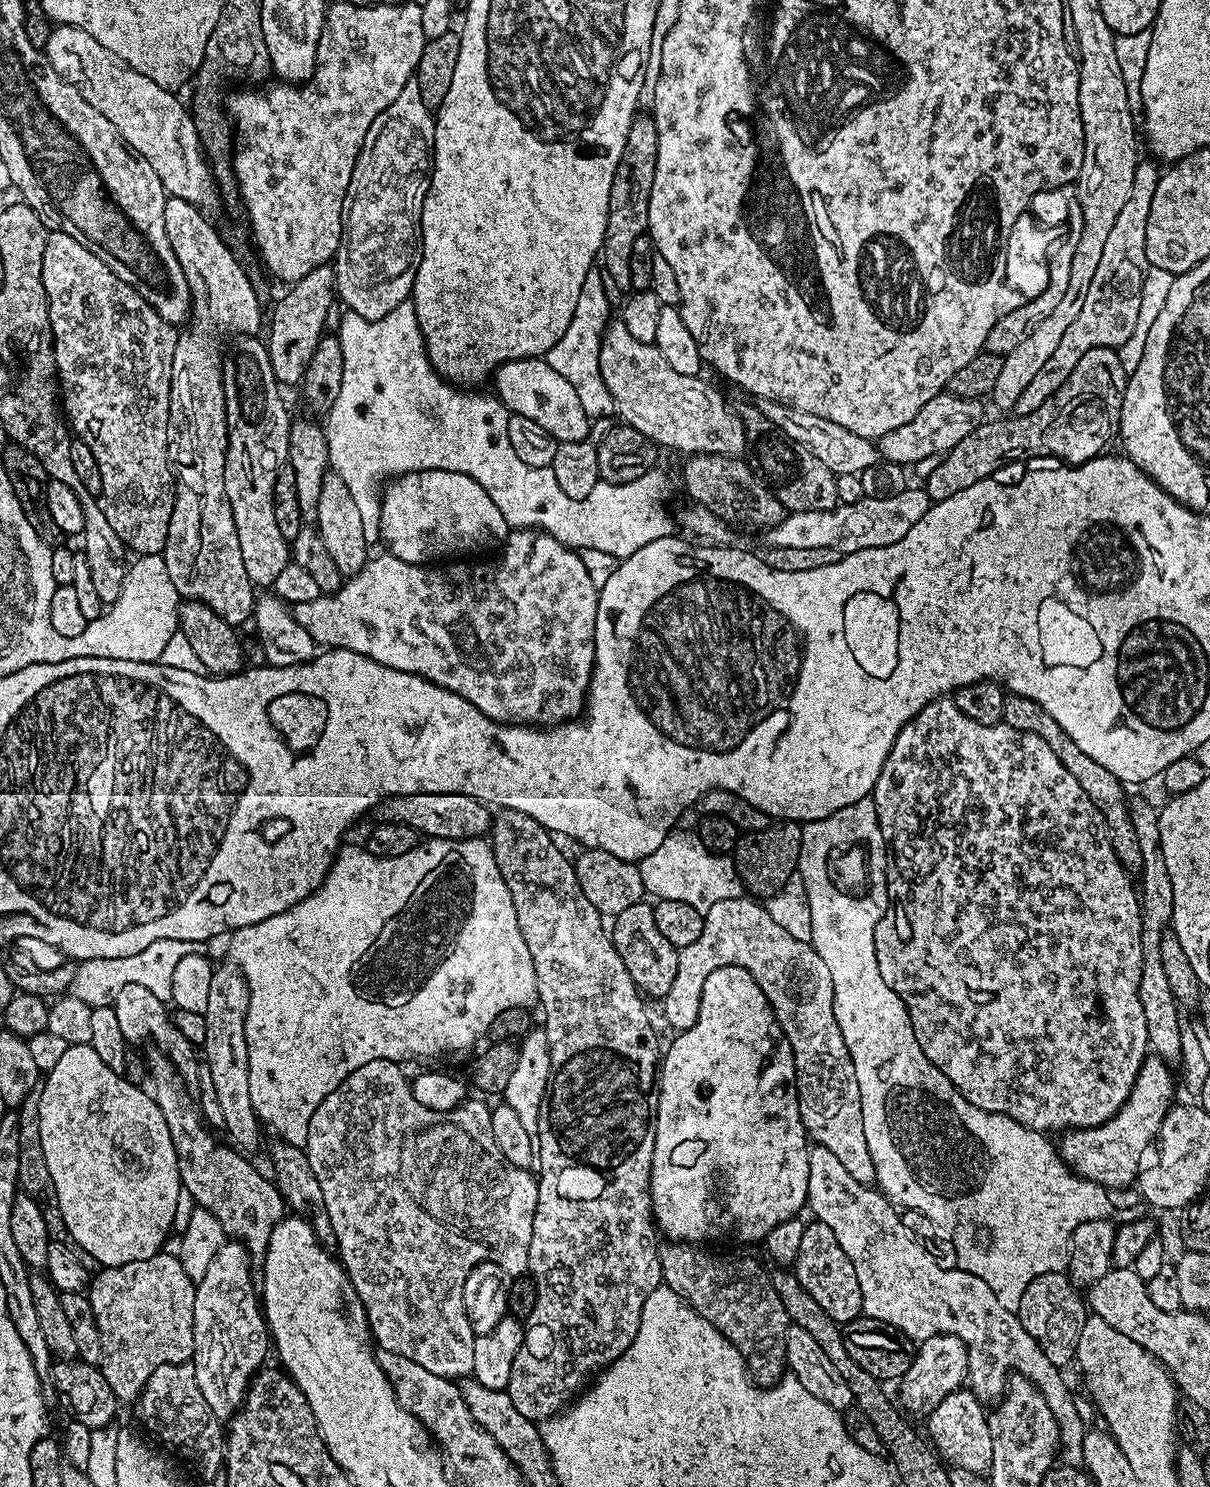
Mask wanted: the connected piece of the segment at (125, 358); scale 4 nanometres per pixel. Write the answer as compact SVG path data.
M52 230L48 233L46 250L42 254L42 286L46 286L46 298L50 310L52 349L56 355L56 375L58 388L62 393L62 408L66 413L66 420L71 431L82 442L86 442L86 446L90 446L90 454L94 454L94 462L98 462L98 474L102 474L102 504L106 514L106 522L110 522L110 526L118 534L118 538L122 538L125 549L132 551L133 548L133 553L142 556L155 556L163 553L176 501L174 472L170 467L170 421L172 419L170 406L172 405L172 363L174 362L174 346L178 335L177 329L165 322L145 302L142 294L138 294L138 290L134 290L134 286L122 282L122 278L118 278L118 274L114 274L114 270L110 270L110 266L106 266L106 262L102 262L102 258L98 258L98 254L90 254L90 250L86 250L86 246L82 246L82 242L70 238L70 234L65 232Z

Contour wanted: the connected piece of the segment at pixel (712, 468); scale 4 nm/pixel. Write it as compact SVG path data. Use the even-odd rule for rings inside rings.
M697 452L689 455L684 464L684 488L692 499L693 505L711 512L718 510L724 518L733 516L744 524L753 524L756 528L767 530L782 522L786 510L782 502L772 492L771 487L754 471L751 463L743 464L743 459L734 456L719 456Z

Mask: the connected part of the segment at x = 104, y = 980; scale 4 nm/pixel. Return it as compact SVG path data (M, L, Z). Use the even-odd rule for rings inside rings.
M159 939L146 946L138 954L127 955L124 958L94 958L82 960L75 965L76 973L72 979L70 994L80 998L93 1008L106 1008L115 1005L118 994L123 986L138 985L149 990L160 1001L169 1003L172 999L173 976L175 967L186 954L198 951L195 940Z

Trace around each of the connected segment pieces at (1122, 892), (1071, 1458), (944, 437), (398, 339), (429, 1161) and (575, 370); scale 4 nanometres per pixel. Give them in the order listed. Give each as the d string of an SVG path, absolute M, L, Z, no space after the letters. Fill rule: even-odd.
M938 698L934 702L930 702L914 719L906 722L906 726L902 726L902 730L882 766L882 774L878 774L878 782L874 786L871 798L876 807L876 813L879 814L880 830L890 853L888 862L890 915L886 920L886 928L888 924L892 936L886 937L885 940L884 937L877 939L876 961L886 986L890 986L890 990L894 990L898 994L898 998L902 998L902 1002L910 1014L912 1029L916 1035L918 1046L922 1046L922 1054L926 1054L926 1058L930 1058L930 1062L934 1066L938 1066L938 1070L942 1070L942 1074L946 1074L946 1078L950 1078L950 1082L959 1090L962 1098L966 1098L966 1102L978 1106L978 1110L986 1110L1014 1118L1014 1122L1035 1132L1048 1134L1051 1133L1051 1128L1071 1130L1098 1127L1100 1124L1104 1124L1130 1098L1140 1067L1143 1066L1145 1057L1150 1052L1148 1047L1150 1016L1140 994L1140 977L1144 974L1142 938L1140 937L1140 897L1133 877L1124 869L1122 862L1118 862L1118 858L1114 854L1113 839L1108 831L1105 813L1100 812L1098 806L1094 802L1090 802L1090 798L1086 798L1086 790L1082 790L1082 786L1078 786L1078 778L1074 778L1074 774L1070 774L1070 770L1066 770L1066 766L1062 766L1058 754L1054 754L1054 750L1050 750L1050 746L1046 746L1046 742L1042 742L1042 738L1038 738L1038 734L1014 730L1003 722L994 726L982 726L982 722L974 722L974 718L966 718L966 714L962 714L962 710L958 710L955 699L952 698Z
M821 1144L809 1147L808 1161L810 1162L810 1178L808 1179L808 1203L807 1207L812 1208L812 1212L819 1223L830 1226L830 1230L834 1230L834 1238L838 1238L838 1246L842 1246L842 1250L846 1250L846 1254L850 1258L850 1262L854 1262L854 1274L858 1274L858 1286L862 1286L862 1306L864 1307L863 1315L886 1322L890 1326L894 1326L899 1332L905 1332L909 1340L913 1342L921 1342L924 1339L930 1338L931 1335L954 1335L957 1336L968 1347L968 1374L967 1383L970 1385L971 1392L978 1396L981 1401L995 1401L997 1398L1003 1397L1006 1391L1006 1385L1010 1379L1010 1374L1016 1373L1025 1376L1028 1381L1039 1392L1044 1395L1046 1402L1050 1406L1050 1410L1054 1414L1057 1426L1060 1427L1060 1444L1062 1445L1062 1456L1065 1461L1071 1462L1076 1467L1081 1467L1084 1461L1082 1454L1082 1442L1084 1441L1087 1432L1086 1425L1083 1424L1080 1412L1076 1409L1076 1404L1072 1401L1072 1392L1068 1389L1068 1384L1064 1381L1064 1372L1054 1366L1054 1362L1050 1362L1050 1358L1046 1358L1046 1354L1042 1354L1042 1350L1038 1346L1038 1342L1034 1342L1034 1338L1030 1338L1030 1334L1022 1326L1019 1315L1010 1310L1006 1310L1006 1306L1002 1306L1002 1302L998 1302L998 1298L994 1298L994 1290L990 1290L990 1286L986 1286L986 1282L982 1282L982 1278L978 1278L974 1274L964 1272L959 1266L945 1266L932 1255L931 1251L917 1237L909 1232L905 1226L901 1213L898 1211L897 1205L893 1203L889 1197L875 1187L858 1182L846 1170L846 1166L842 1166L842 1162L838 1162L838 1158L834 1158L834 1154L830 1154L830 1150L826 1150L826 1146Z
M951 394L930 398L930 402L926 402L926 406L922 406L922 410L918 410L918 414L906 422L906 426L898 426L898 430L890 430L890 434L880 436L878 447L881 461L913 466L930 454L944 454L954 450L954 446L958 446L966 434L985 423L984 406L979 400L958 398Z
M411 299L394 306L386 318L367 320L362 314L349 311L343 315L338 329L342 346L342 390L338 390L338 399L326 413L328 462L336 475L346 482L359 507L368 545L380 540L380 480L422 470L450 470L474 478L474 482L494 498L494 506L502 510L502 518L506 518L509 529L535 528L548 532L573 550L590 547L623 558L658 538L673 535L672 520L664 509L664 476L660 470L625 484L601 482L586 494L586 498L575 500L562 494L551 467L531 468L522 462L522 458L514 454L514 446L510 446L506 431L510 413L499 396L475 396L472 393L475 391L458 390L457 385L449 384L434 370Z
M395 1060L366 1062L366 1066L358 1066L358 1070L354 1070L354 1074L347 1076L333 1092L326 1094L326 1098L322 1098L322 1102L314 1110L314 1118L310 1118L306 1145L307 1156L310 1169L314 1172L318 1185L322 1188L326 1212L330 1216L333 1233L336 1236L335 1247L338 1249L338 1259L348 1272L348 1277L358 1298L362 1298L362 1306L368 1315L368 1325L372 1327L373 1341L385 1352L393 1352L402 1358L410 1358L410 1362L418 1362L426 1370L430 1370L430 1374L449 1378L461 1378L460 1376L468 1378L472 1376L474 1342L477 1336L470 1330L470 1322L466 1318L466 1306L464 1305L466 1280L462 1280L462 1274L466 1273L464 1266L460 1266L460 1262L456 1260L456 1232L466 1230L468 1236L482 1240L482 1242L490 1242L496 1238L496 1250L494 1250L494 1242L490 1242L490 1246L488 1246L490 1260L498 1266L502 1266L502 1270L506 1270L509 1277L525 1275L528 1272L534 1214L538 1206L538 1180L529 1169L514 1166L514 1162L510 1162L506 1158L506 1154L502 1154L502 1150L498 1150L498 1142L490 1130L492 1108L489 1105L486 1106L475 1098L469 1098L448 1112L430 1110L426 1106L422 1106L422 1102L418 1102L418 1098L414 1098L409 1077L407 1075L404 1077L404 1072L400 1068L403 1067Z
M596 270L588 272L586 282L582 282L582 290L578 294L578 306L574 306L574 318L570 318L570 326L566 326L566 334L562 334L562 338L558 338L558 342L554 342L552 349L546 353L548 365L558 370L558 374L562 374L570 386L574 386L578 402L582 402L582 410L586 410L590 418L611 417L614 412L610 390L606 390L606 382L602 382L600 369L600 338L610 323L608 292L605 277ZM590 286L596 288L594 296L590 296L586 290Z

